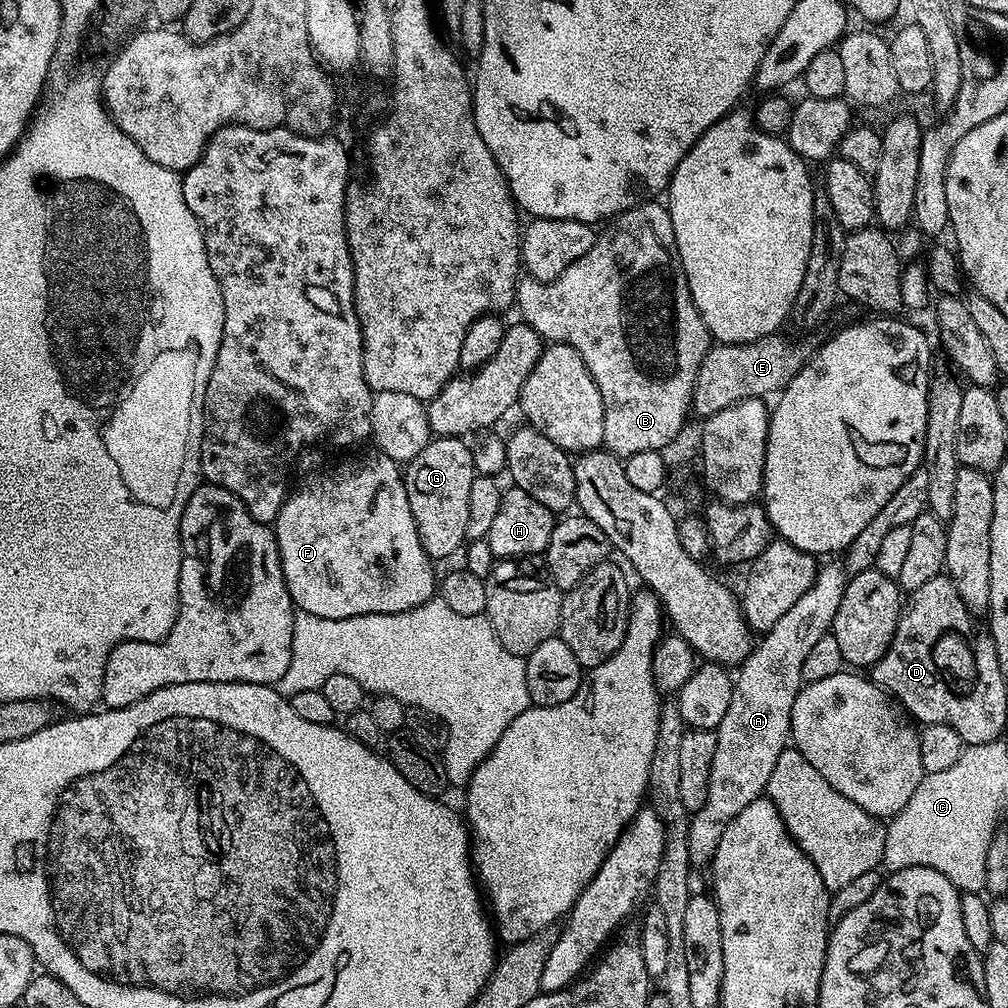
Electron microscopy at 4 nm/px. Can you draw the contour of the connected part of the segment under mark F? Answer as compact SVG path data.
M372 450L369 456L356 456L353 460L340 460L329 468L312 468L300 480L300 485L289 491L288 498L280 507L280 513L276 516L274 525L276 545L280 551L282 570L286 578L288 593L293 605L299 611L306 614L314 614L318 618L330 618L341 620L342 618L354 618L366 614L398 614L411 608L417 608L427 600L433 599L438 588L438 572L434 567L432 557L422 550L422 542L418 538L418 530L414 526L414 514L410 514L410 498L406 498L406 486L404 485L404 472L397 461L391 460L387 454L379 450Z

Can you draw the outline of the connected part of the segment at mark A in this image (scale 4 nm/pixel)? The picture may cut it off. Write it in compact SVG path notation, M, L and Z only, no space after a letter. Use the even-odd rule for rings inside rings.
M828 564L819 569L816 573L816 581L770 626L770 630L759 637L758 643L753 647L752 652L739 665L737 674L734 676L733 694L730 698L730 706L727 707L726 716L714 731L718 738L718 747L714 749L714 762L710 762L710 782L706 790L706 802L702 810L691 813L688 822L688 845L690 846L690 858L693 865L707 865L712 855L718 850L718 842L725 832L726 826L750 802L761 799L765 795L770 774L774 774L774 766L778 766L778 758L783 754L784 749L789 747L790 733L792 730L792 707L794 698L800 692L802 681L802 662L806 662L806 654L818 643L818 638L829 635L832 631L834 614L838 614L838 606L844 597L844 588L848 585L850 576L845 565Z

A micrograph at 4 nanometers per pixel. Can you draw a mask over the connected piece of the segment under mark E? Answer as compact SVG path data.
M773 334L745 344L713 343L712 347L708 349L706 358L702 358L702 366L698 370L698 378L694 382L692 412L700 415L700 418L707 418L744 399L768 398L771 392L779 394L792 381L794 374L798 374L798 370L803 368L805 359L806 352L803 352L798 345L791 344L784 334Z

